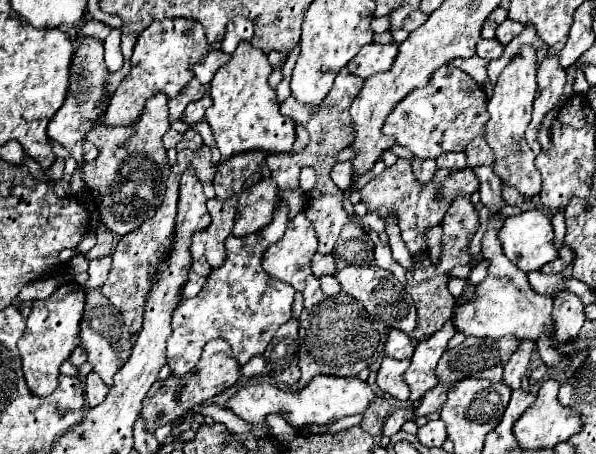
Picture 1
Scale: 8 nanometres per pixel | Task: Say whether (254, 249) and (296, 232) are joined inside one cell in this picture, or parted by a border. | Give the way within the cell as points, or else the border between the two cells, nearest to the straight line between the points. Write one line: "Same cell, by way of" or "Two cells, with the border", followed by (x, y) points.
Two cells, with the border (289, 221), (284, 235), (277, 242), (268, 246), (268, 249), (264, 252), (262, 266), (270, 276), (293, 286), (297, 291)

